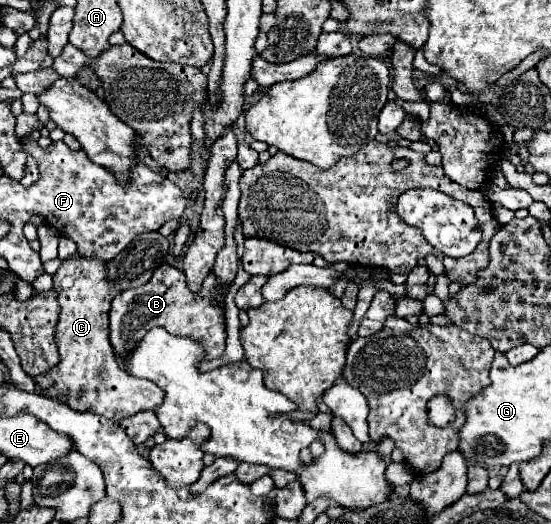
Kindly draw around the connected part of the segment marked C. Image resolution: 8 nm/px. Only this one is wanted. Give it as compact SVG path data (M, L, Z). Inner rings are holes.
M80 257L66 259L54 275L54 291L60 303L60 319L56 325L56 345L60 363L34 377L38 391L50 399L70 405L74 411L90 411L112 421L120 421L138 411L154 411L162 399L164 391L148 379L128 375L116 361L110 331L108 313L110 301L120 289L106 281L104 261Z

